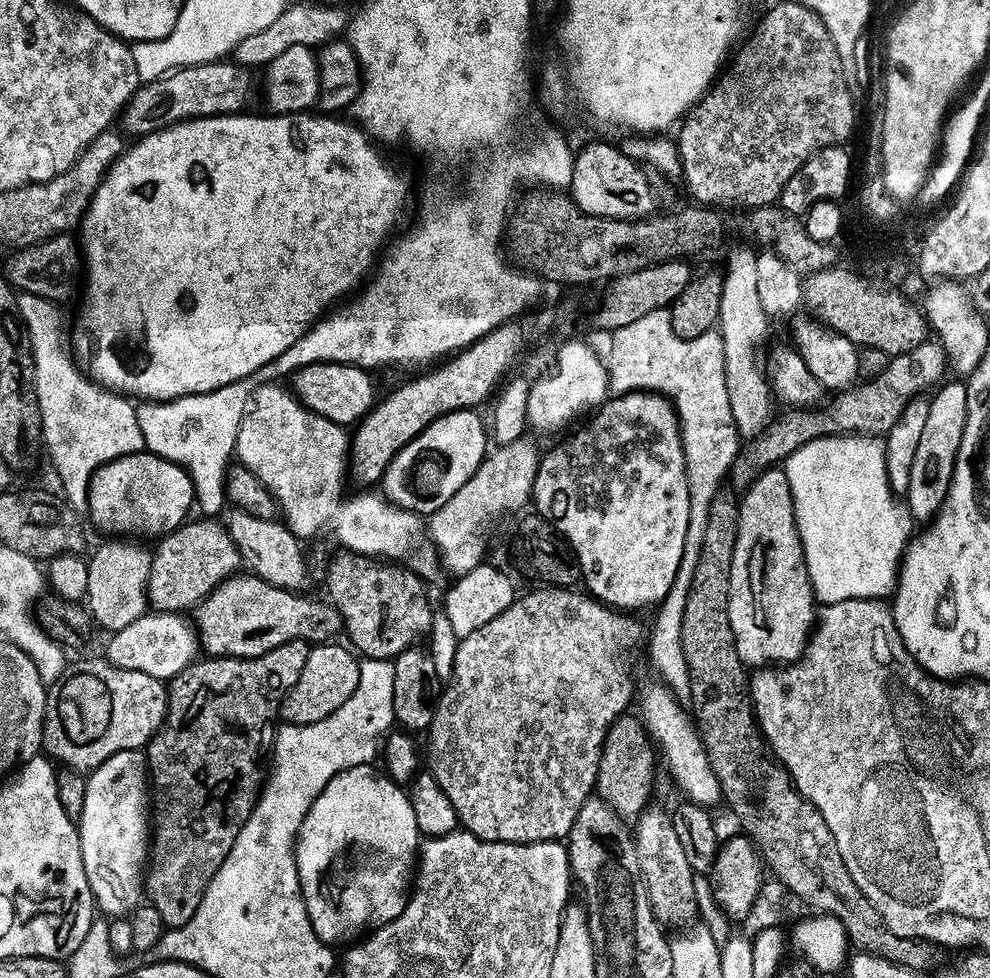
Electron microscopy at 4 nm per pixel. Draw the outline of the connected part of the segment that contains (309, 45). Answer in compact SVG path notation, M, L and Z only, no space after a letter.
M296 4L289 7L286 15L270 30L264 30L262 34L255 35L254 38L248 38L246 42L239 45L234 53L235 63L242 68L249 70L267 69L269 64L273 64L282 54L286 54L295 48L301 50L319 50L326 44L331 44L337 38L349 31L350 16L340 8L323 8L320 4Z

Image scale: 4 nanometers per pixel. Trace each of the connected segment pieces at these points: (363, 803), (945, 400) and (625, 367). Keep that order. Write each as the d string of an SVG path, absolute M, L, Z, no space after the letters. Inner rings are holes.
M351 768L335 776L314 802L296 841L306 910L318 938L329 946L359 941L369 929L397 920L414 884L422 837L411 795L374 769Z
M948 382L938 393L930 402L930 418L926 418L926 431L922 433L922 442L918 445L918 455L914 458L914 470L910 474L910 486L906 493L907 507L917 521L935 521L948 500L968 425L967 387L963 383Z
M663 308L662 310L656 310L653 312L653 314L646 314L645 318L640 318L636 322L632 322L630 326L620 327L618 331L611 335L610 339L612 339L612 350L610 352L610 358L608 356L608 367L610 373L611 389L615 395L628 395L632 392L650 392L653 394L661 394L674 401L674 407L677 411L677 416L680 417L681 427L699 427L701 425L705 431L713 431L720 427L722 430L732 432L732 436L741 436L740 432L737 430L736 419L734 418L733 407L731 406L730 402L729 386L727 382L725 342L723 337L720 337L716 334L709 334L703 336L702 338L681 340L673 328L673 316L671 309ZM670 340L673 340L675 343L677 343L675 347L674 361L671 361L669 364L664 364L662 368L662 376L658 376L658 358L660 358L660 356L658 356L658 354L660 354L658 350L660 350L660 344L664 344L664 346L666 346L666 342L670 342Z

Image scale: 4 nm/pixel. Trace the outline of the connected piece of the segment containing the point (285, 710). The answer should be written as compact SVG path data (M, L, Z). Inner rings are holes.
M316 646L308 659L308 666L303 668L303 674L294 690L284 700L281 708L281 719L292 725L316 725L332 717L352 695L358 690L361 661L347 647ZM308 679L316 680L307 688Z

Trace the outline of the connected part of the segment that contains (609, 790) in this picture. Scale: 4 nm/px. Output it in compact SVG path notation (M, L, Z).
M625 714L612 723L608 737L602 750L600 769L596 779L596 792L599 799L605 800L624 820L636 822L641 814L653 803L652 791L656 788L656 760L658 762L658 748L645 728L643 719L639 715Z

